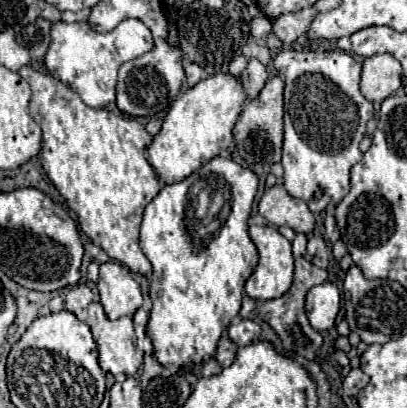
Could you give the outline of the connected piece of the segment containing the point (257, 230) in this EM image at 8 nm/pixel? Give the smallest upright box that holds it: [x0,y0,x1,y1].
[245,226,293,302]

